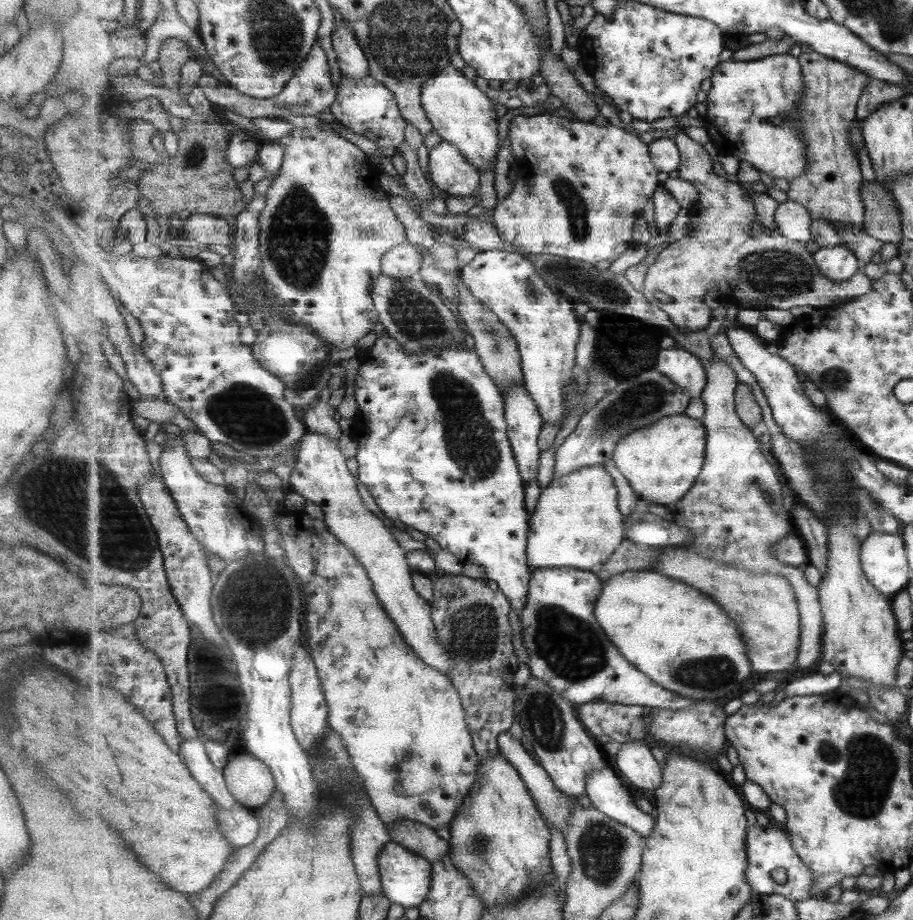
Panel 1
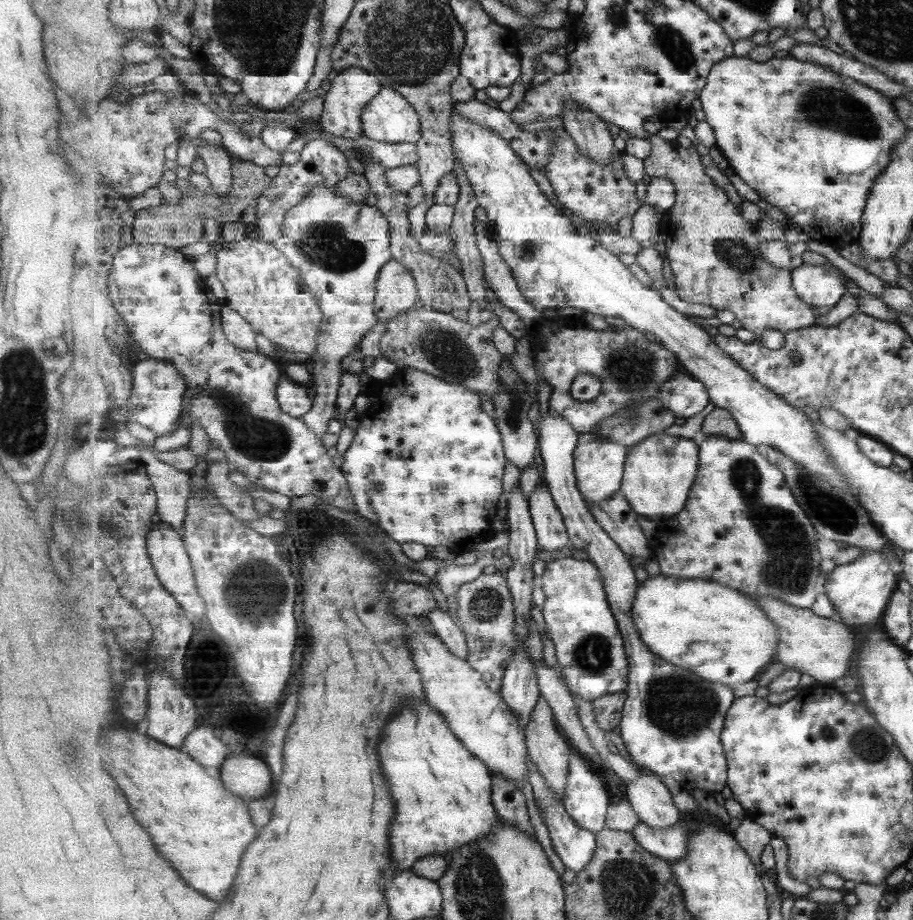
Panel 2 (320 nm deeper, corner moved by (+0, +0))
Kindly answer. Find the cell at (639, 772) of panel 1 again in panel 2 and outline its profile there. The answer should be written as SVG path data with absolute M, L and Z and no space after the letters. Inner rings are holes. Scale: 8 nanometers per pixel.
M643 774L627 784L627 797L639 815L640 822L659 831L679 825L681 810L673 802L673 794L659 775Z

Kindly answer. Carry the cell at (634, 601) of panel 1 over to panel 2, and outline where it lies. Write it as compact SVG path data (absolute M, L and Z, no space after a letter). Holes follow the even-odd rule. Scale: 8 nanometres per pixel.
M662 573L656 577L648 577L639 587L633 618L645 644L649 644L648 647L661 658L681 668L689 668L711 682L730 687L755 680L755 676L765 670L765 666L769 666L775 654L778 654L780 632L773 619L765 616L763 607L754 597L718 582L681 579Z

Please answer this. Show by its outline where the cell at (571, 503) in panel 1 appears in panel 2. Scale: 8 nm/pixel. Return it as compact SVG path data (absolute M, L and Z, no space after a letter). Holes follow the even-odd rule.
M603 437L581 439L576 448L576 476L580 491L589 503L603 503L619 492L624 480L628 462L627 445L604 439Z

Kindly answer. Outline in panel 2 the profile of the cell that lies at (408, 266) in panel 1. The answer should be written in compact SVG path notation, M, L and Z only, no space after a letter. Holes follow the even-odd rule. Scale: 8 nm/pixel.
M391 259L382 269L376 284L375 317L385 323L414 308L420 300L416 277L401 261Z

